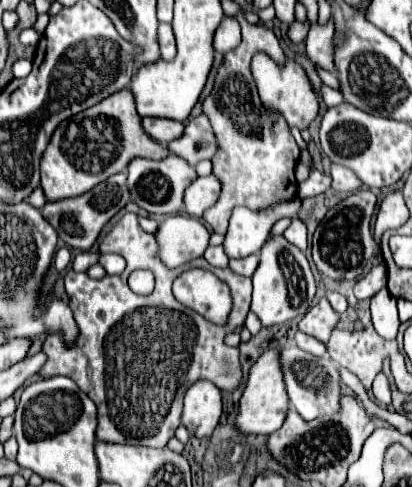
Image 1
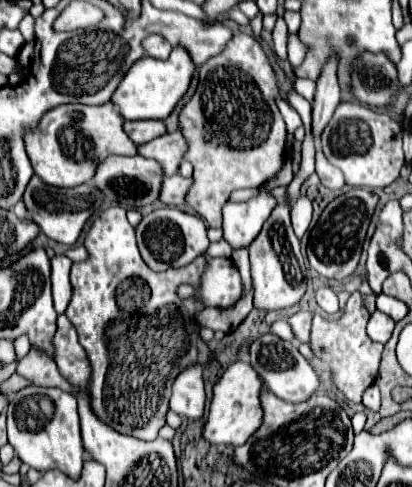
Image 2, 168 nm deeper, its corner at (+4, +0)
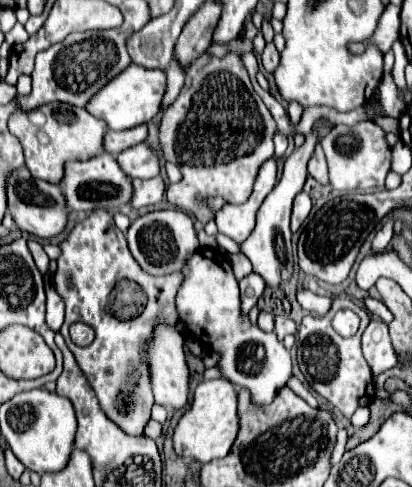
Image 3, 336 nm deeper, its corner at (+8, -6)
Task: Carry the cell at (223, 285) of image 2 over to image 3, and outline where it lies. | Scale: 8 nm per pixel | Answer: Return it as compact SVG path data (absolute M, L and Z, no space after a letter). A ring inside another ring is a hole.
M198 248L184 264L184 282L176 296L176 310L190 334L200 334L202 342L220 356L218 370L222 372L222 378L248 388L254 406L266 406L274 400L274 392L278 392L292 374L290 352L278 342L274 332L264 332L258 326L252 326L250 318L242 314L238 282L230 260L214 250L216 248Z

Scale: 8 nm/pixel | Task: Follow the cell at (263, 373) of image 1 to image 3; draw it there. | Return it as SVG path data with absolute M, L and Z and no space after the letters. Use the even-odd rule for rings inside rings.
M218 378L218 380L204 380L194 390L194 398L190 408L180 416L174 428L172 446L176 456L192 458L200 464L206 464L214 458L224 458L232 442L236 440L238 420L236 420L236 390L232 382Z

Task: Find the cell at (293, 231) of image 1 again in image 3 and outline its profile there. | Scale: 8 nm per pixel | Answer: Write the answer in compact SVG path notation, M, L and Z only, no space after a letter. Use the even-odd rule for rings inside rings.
M306 192L296 194L294 198L294 208L292 208L292 232L300 228L304 218L310 214L310 196Z

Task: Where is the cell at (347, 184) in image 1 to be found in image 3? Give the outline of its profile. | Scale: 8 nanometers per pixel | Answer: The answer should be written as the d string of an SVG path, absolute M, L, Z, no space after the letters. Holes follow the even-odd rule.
M320 142L316 144L312 156L310 156L310 162L308 162L308 174L314 176L320 184L328 184L328 166L326 166L326 158L324 158L324 152L322 152L322 146Z

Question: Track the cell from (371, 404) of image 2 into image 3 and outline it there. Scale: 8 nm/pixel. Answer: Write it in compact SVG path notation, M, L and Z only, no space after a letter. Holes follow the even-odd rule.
M364 406L364 408L358 408L358 410L352 414L350 422L352 422L354 428L362 428L362 426L368 424L368 418L370 418L370 410L368 410L368 406Z

